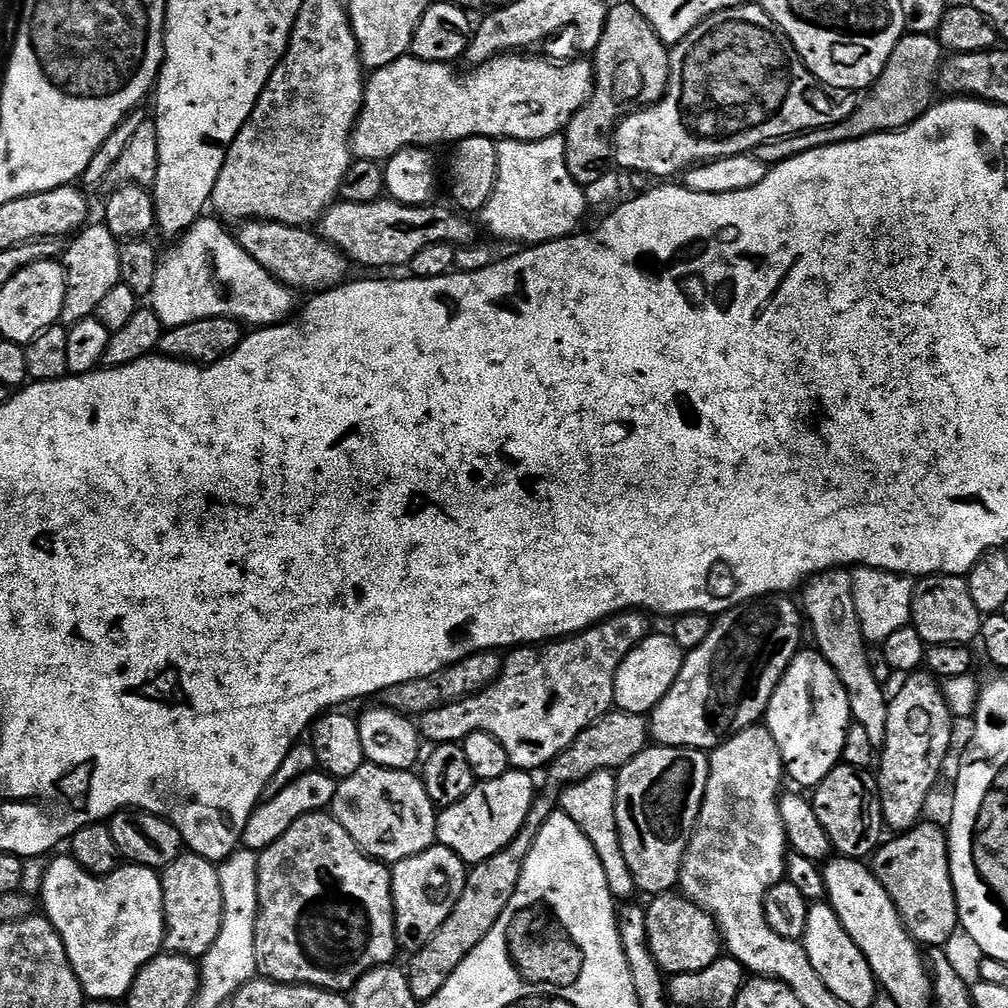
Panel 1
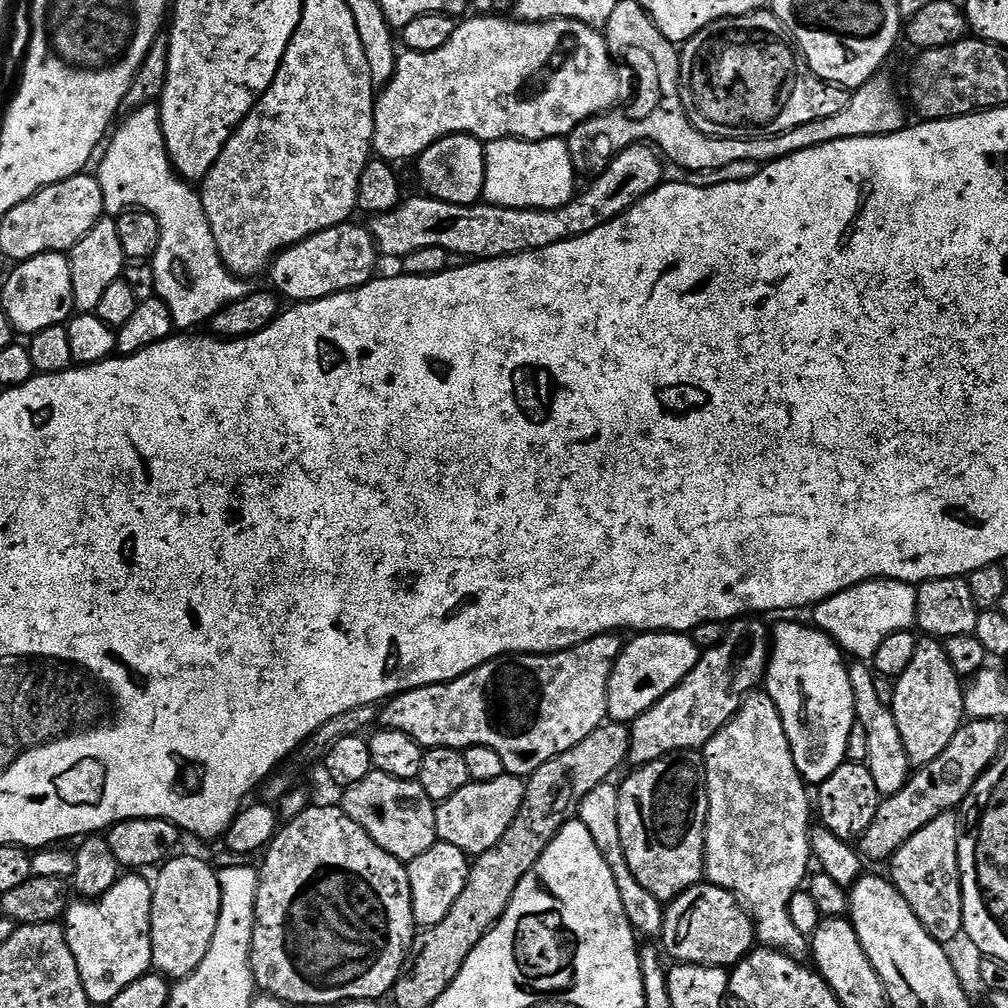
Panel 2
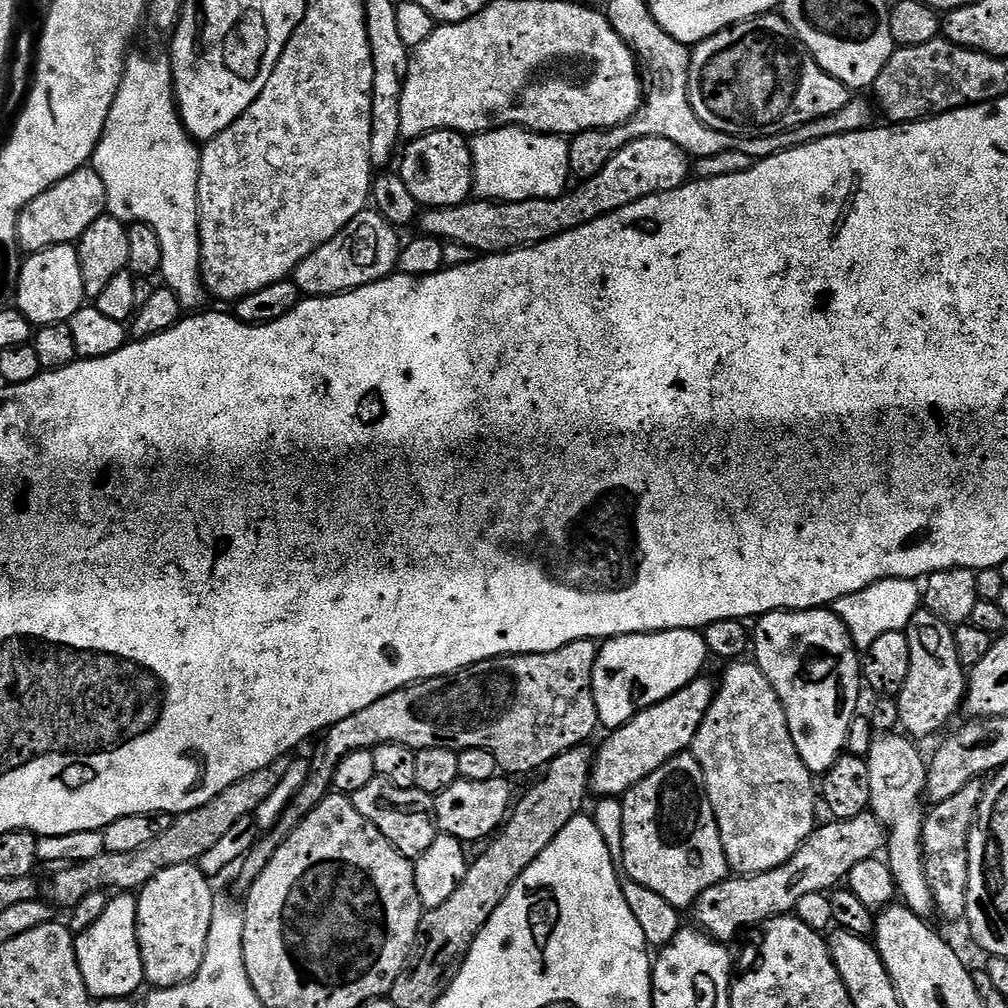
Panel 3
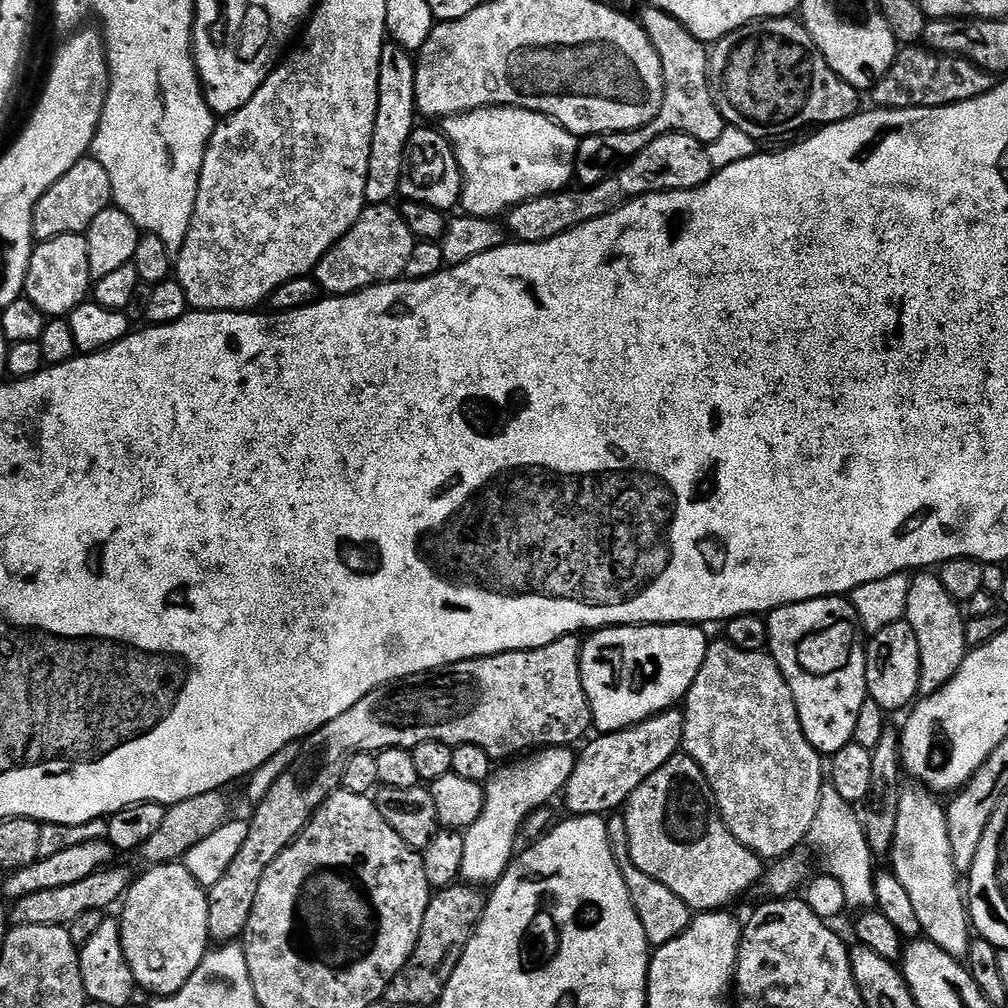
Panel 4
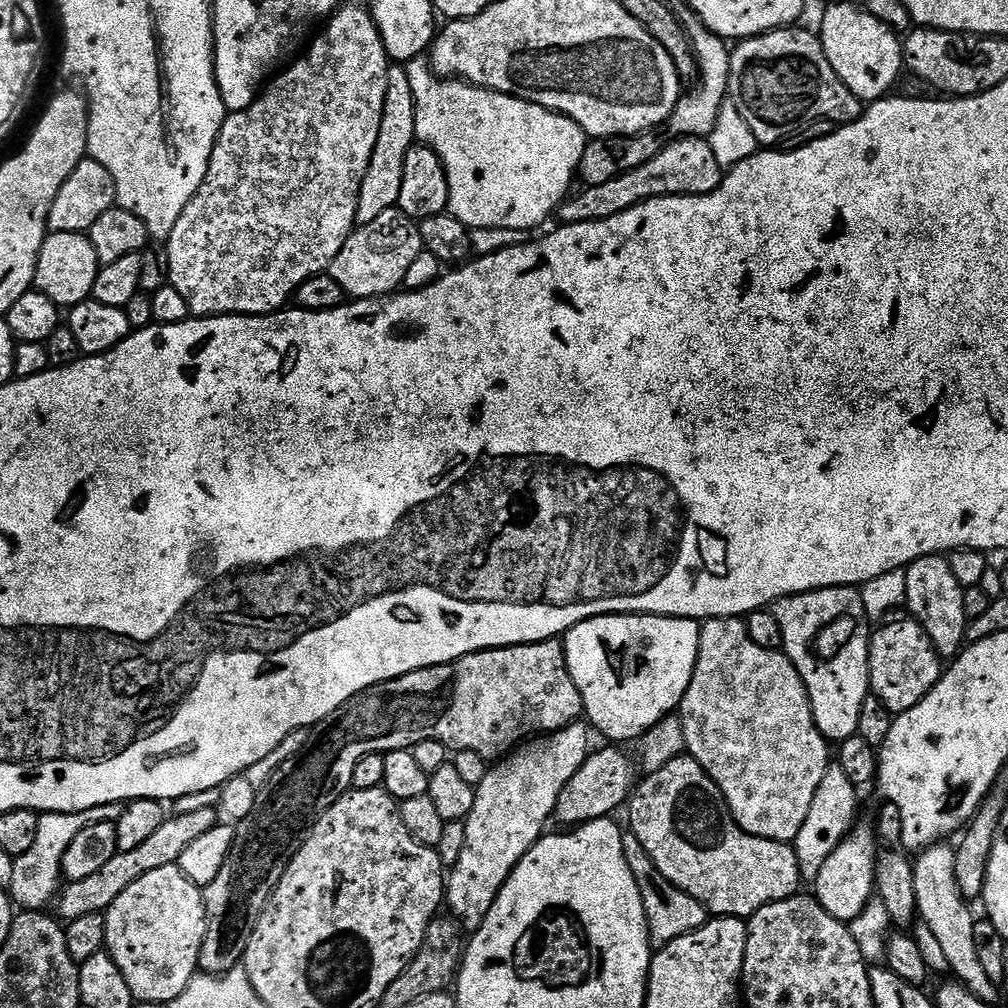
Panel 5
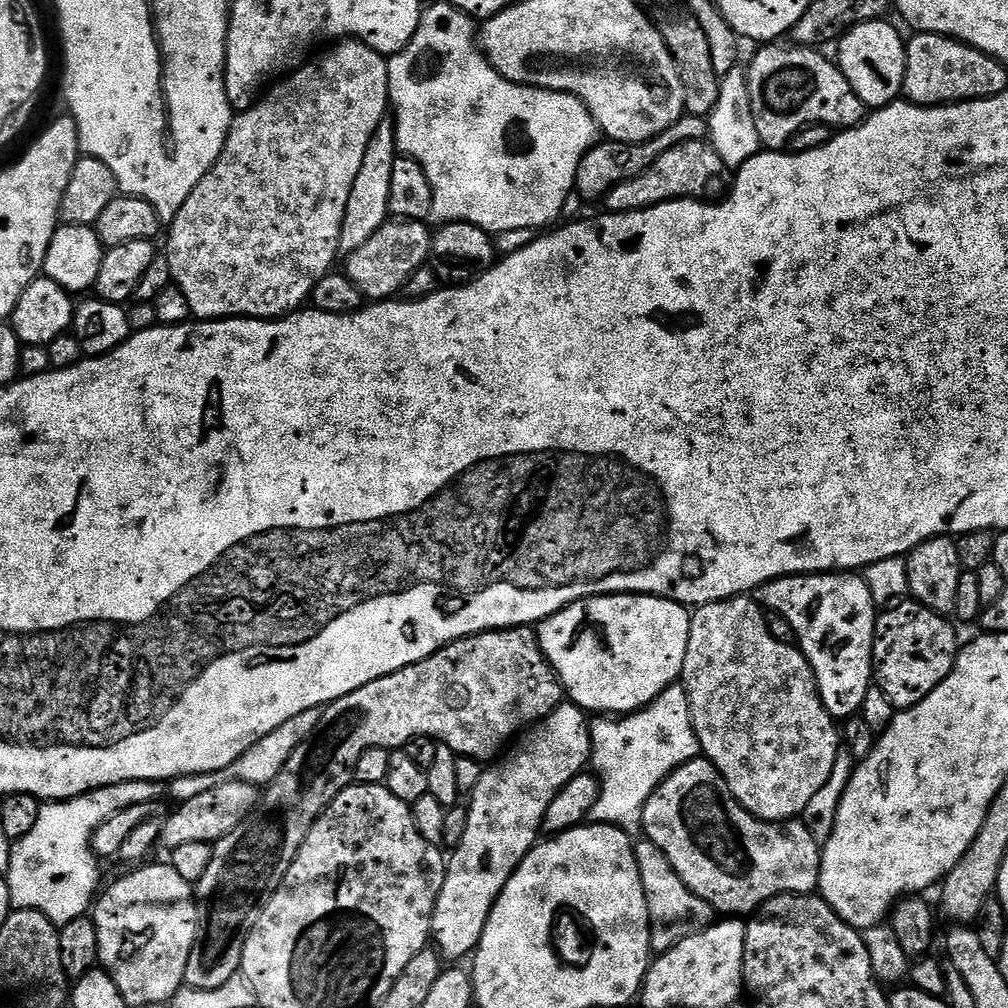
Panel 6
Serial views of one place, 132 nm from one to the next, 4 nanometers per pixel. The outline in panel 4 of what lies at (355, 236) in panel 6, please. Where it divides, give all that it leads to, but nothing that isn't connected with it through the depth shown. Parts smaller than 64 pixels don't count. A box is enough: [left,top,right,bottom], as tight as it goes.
[364,42,418,205]

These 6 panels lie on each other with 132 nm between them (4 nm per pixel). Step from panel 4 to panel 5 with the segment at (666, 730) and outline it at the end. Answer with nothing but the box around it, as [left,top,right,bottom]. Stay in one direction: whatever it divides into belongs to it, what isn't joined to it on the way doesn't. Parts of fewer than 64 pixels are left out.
[554,746,634,826]

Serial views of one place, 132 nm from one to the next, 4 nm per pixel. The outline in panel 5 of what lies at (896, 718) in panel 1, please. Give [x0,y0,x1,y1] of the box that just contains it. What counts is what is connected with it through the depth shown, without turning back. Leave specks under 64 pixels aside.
[904,555,969,658]

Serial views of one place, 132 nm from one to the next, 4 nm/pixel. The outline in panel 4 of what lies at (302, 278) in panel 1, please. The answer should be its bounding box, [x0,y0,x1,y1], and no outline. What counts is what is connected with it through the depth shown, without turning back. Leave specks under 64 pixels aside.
[314,203,417,297]

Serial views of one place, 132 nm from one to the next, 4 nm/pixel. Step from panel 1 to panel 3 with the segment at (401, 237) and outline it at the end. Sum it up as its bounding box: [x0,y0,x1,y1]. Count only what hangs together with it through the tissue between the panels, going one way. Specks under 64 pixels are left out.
[418,136,690,254]

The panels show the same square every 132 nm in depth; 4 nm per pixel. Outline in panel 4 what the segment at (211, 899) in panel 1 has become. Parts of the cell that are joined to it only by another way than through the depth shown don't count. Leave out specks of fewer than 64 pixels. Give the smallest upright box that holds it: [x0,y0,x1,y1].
[118,863,210,998]

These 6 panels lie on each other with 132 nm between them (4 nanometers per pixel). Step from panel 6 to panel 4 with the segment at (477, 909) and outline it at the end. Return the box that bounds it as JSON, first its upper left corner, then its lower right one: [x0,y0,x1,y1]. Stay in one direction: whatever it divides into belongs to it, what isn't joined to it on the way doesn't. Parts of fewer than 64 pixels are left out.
[460,747,577,886]

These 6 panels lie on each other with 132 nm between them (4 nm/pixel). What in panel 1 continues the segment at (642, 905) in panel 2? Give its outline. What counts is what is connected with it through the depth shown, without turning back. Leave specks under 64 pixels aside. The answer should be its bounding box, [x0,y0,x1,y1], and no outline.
[558,772,637,902]

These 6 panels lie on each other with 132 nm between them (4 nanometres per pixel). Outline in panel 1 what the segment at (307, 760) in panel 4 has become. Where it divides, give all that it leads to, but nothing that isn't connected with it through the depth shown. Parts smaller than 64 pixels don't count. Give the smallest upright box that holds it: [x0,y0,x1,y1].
[419,610,649,773]

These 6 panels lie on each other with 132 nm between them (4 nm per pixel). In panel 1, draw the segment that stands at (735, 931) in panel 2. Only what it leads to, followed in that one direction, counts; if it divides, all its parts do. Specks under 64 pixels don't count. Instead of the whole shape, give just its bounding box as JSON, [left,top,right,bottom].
[646,891,722,976]

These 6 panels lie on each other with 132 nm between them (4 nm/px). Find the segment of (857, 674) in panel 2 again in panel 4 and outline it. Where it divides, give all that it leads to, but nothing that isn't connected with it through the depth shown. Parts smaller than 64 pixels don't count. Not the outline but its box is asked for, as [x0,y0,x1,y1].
[890,786,974,958]

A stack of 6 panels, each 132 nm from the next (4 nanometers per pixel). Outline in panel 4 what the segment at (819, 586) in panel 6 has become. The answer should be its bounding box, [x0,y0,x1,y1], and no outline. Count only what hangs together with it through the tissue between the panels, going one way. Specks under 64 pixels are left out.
[766,596,869,758]

